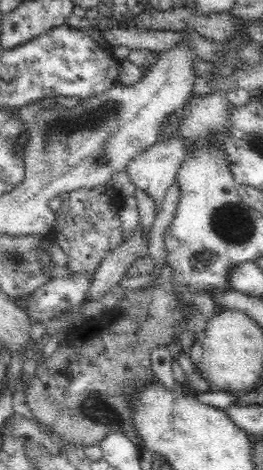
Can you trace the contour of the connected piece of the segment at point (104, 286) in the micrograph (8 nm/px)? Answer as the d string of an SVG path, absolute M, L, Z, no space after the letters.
M136 229L136 234L130 240L122 241L101 261L93 273L94 280L86 294L85 301L91 303L99 301L101 297L118 285L131 261L137 261L139 256L148 254L147 238L148 236L143 237Z

